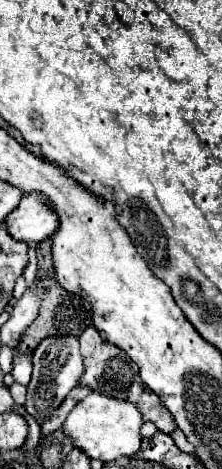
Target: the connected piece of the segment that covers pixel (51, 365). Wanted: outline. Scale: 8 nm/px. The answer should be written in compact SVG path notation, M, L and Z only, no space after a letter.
M48 337L48 339L44 339L36 347L36 351L32 355L32 363L34 363L32 381L28 385L24 407L38 423L42 423L60 407L64 397L78 385L78 381L84 373L82 357L78 351L78 339L76 337Z

